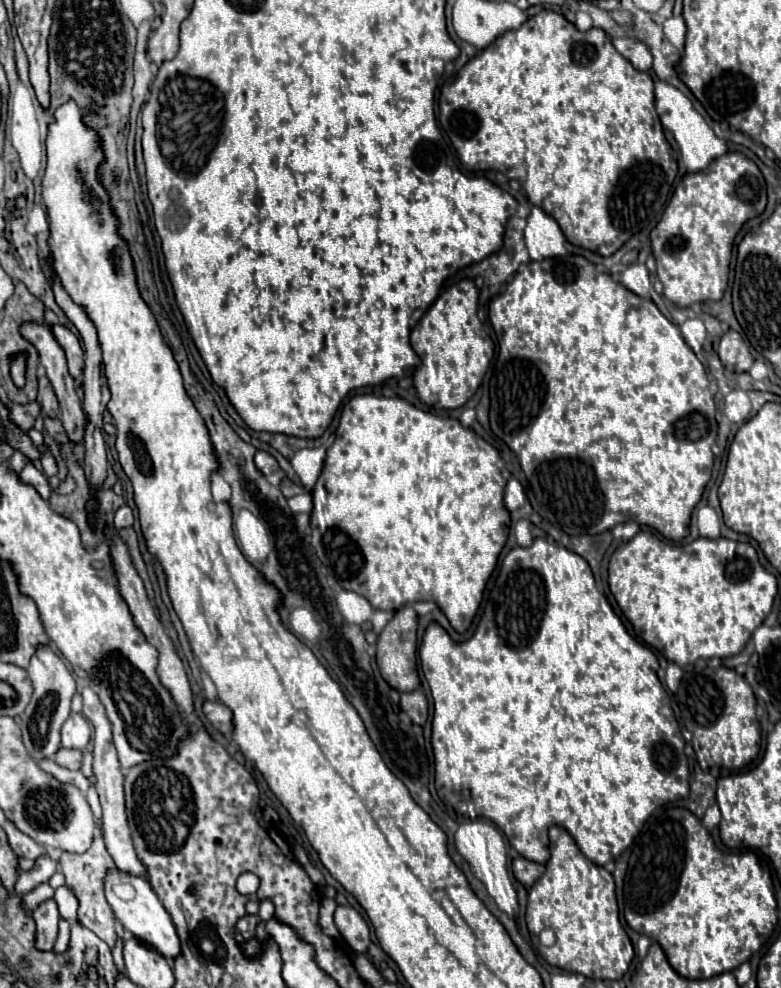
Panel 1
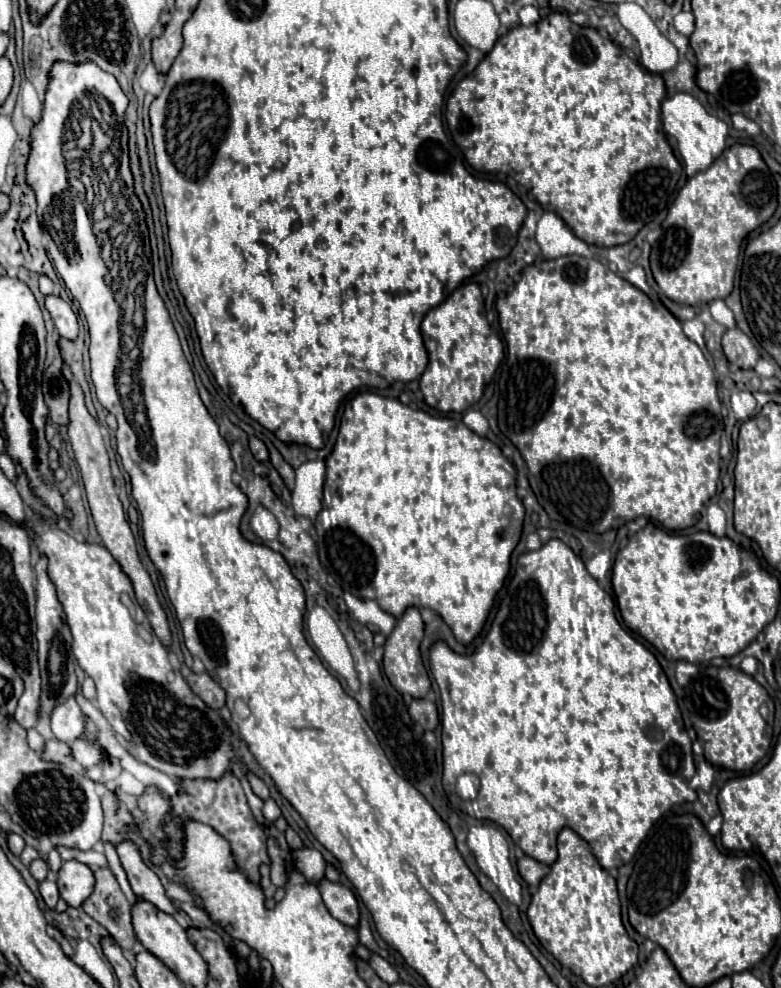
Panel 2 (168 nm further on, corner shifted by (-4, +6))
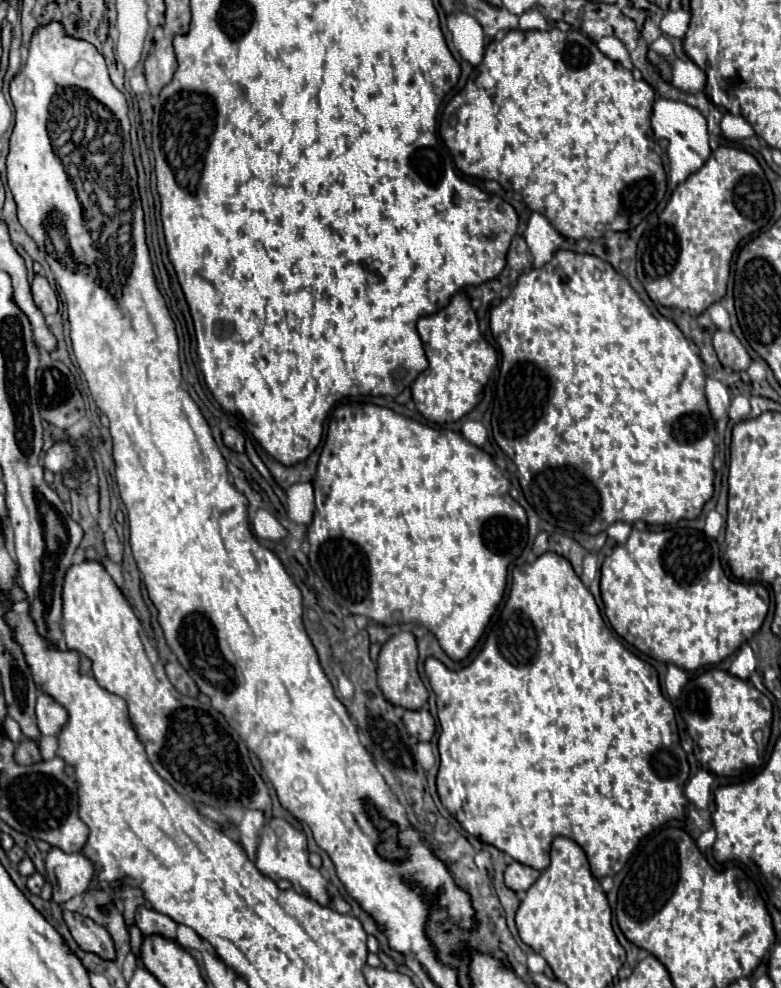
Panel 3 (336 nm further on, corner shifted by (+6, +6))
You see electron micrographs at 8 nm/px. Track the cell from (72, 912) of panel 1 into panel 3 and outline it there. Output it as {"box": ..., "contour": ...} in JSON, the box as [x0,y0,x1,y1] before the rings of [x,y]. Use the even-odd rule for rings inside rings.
{"box":[45,848,95,904],"contour":[[[51,848],[45,856],[47,882],[53,888],[53,902],[65,904],[67,900],[87,892],[95,866],[83,854],[65,854],[59,848]]]}

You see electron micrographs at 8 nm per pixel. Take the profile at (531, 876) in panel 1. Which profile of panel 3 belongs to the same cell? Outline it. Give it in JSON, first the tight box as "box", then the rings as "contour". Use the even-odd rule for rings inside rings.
{"box":[505,862,539,892],"contour":[[[511,862],[505,870],[505,884],[515,890],[515,892],[521,892],[521,890],[527,890],[537,878],[539,878],[539,870],[531,868],[531,866],[525,866],[521,862]]]}

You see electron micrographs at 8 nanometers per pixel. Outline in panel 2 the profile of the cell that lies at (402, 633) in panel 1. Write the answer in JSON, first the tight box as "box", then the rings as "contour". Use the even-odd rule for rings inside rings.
{"box":[383,608,431,698],"contour":[[[409,608],[401,620],[397,622],[395,630],[391,632],[391,636],[385,642],[385,656],[383,656],[383,670],[389,678],[389,682],[393,684],[393,688],[399,694],[409,694],[411,698],[423,698],[427,694],[427,690],[431,688],[429,676],[425,672],[425,666],[421,662],[421,652],[419,652],[419,644],[423,640],[423,620],[417,608]]]}

